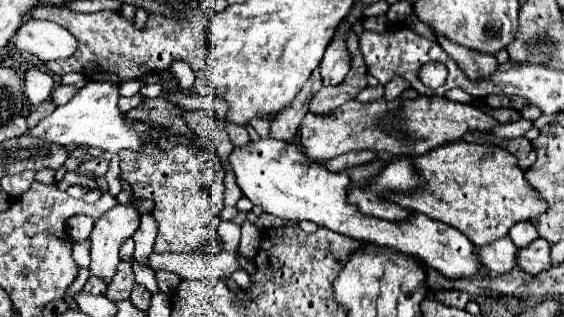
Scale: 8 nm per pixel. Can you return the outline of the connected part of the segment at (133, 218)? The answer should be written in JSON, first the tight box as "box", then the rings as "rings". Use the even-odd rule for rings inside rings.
{"box":[91,203,141,283],"rings":[[[117,203],[95,221],[91,233],[91,273],[111,283],[119,265],[119,247],[139,227],[141,213],[135,203]]]}

